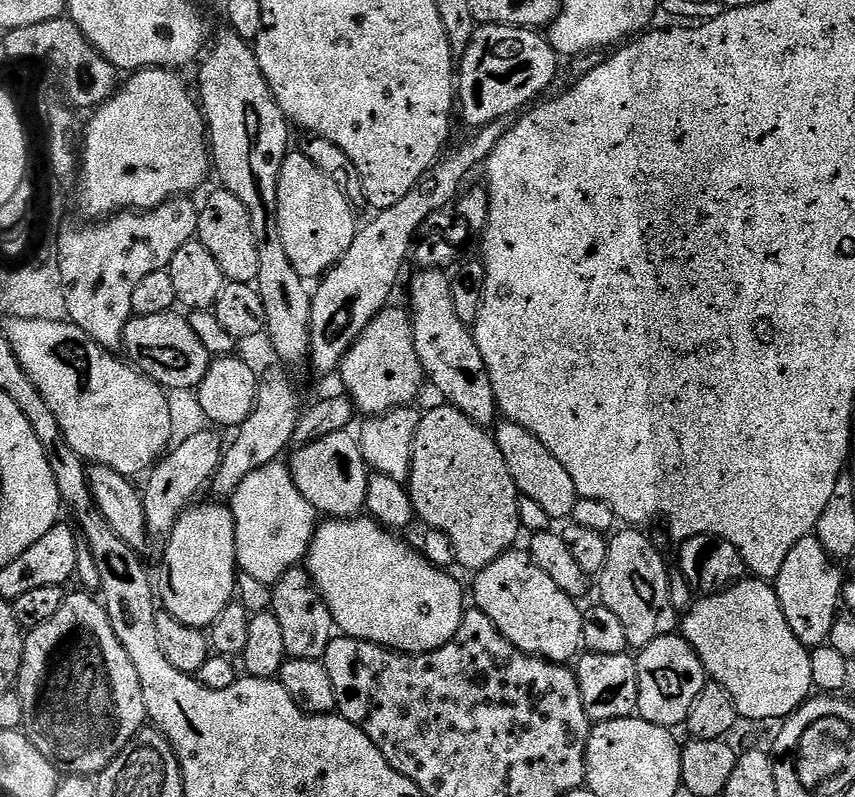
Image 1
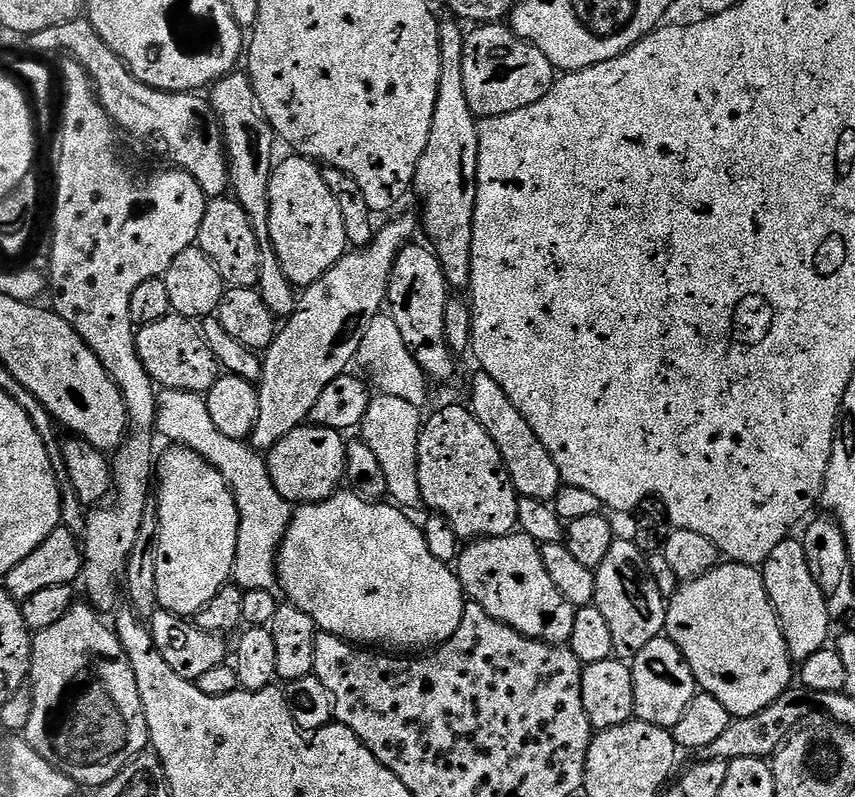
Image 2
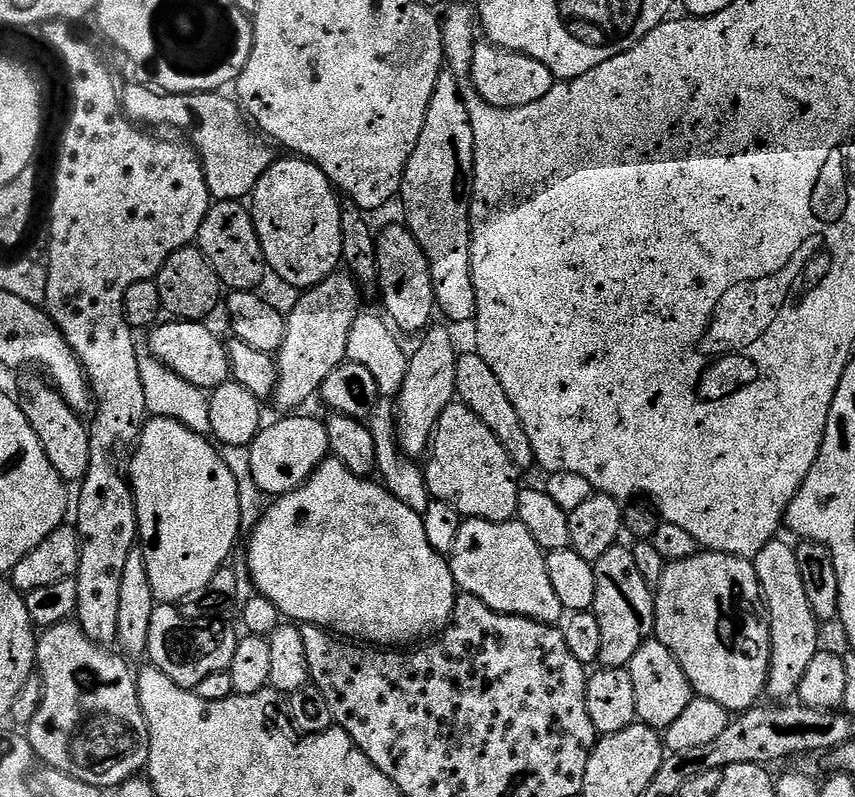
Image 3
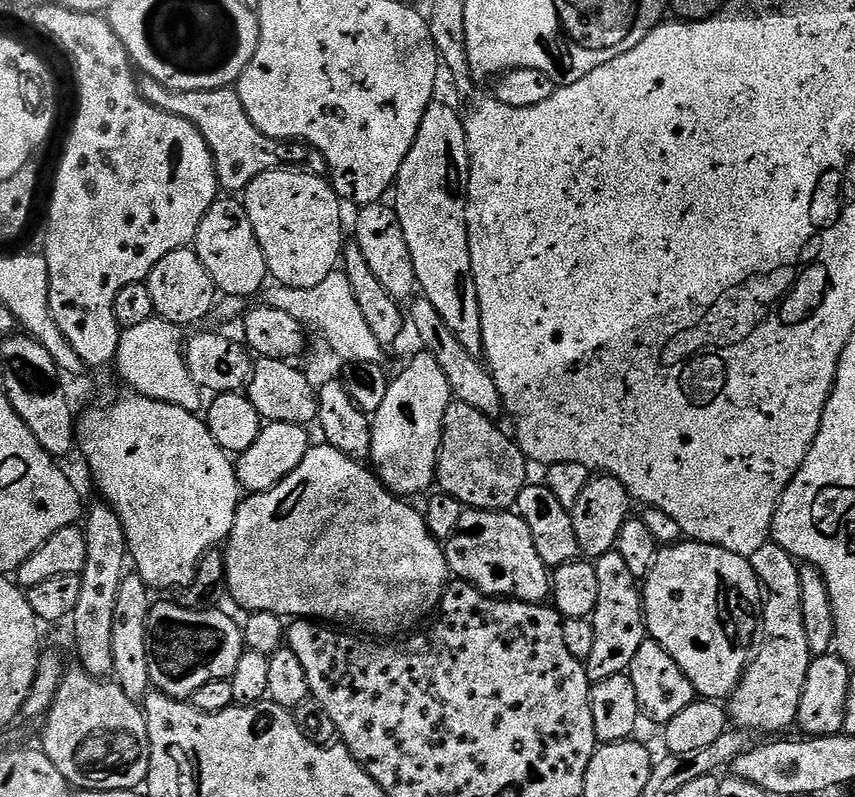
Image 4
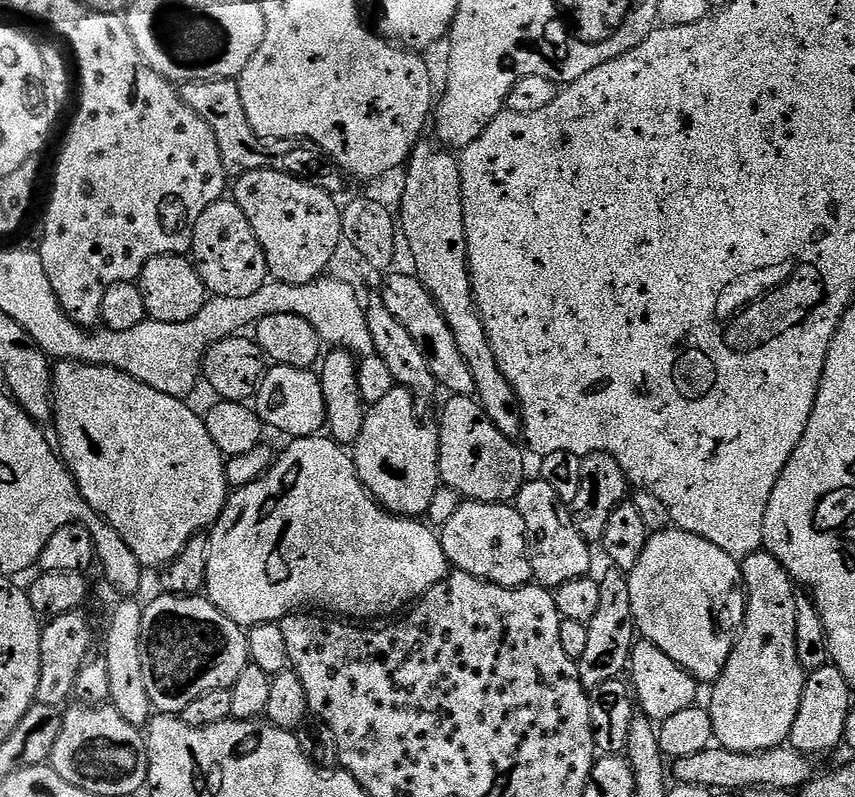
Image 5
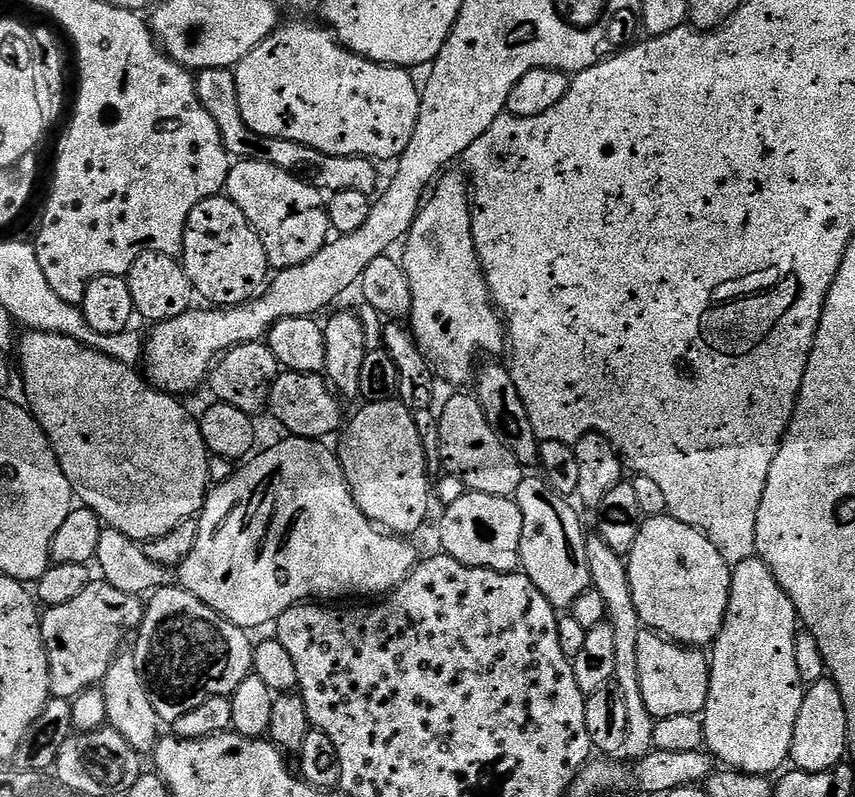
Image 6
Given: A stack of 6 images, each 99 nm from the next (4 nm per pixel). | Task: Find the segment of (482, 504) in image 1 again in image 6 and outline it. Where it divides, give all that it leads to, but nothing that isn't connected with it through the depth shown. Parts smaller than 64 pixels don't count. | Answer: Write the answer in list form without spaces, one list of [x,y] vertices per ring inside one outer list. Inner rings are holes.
[[[475,395],[452,396],[443,401],[440,413],[440,462],[443,471],[454,478],[462,478],[469,492],[515,497],[518,486],[526,475],[525,469],[514,458],[505,442],[486,422],[482,406]]]

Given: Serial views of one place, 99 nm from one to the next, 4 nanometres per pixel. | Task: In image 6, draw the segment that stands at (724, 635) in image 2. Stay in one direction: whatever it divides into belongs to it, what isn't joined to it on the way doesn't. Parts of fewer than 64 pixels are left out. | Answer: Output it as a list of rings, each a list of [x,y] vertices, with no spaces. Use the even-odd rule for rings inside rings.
[[[667,514],[649,516],[641,523],[638,539],[628,551],[626,563],[634,610],[638,610],[638,618],[645,629],[697,650],[715,641],[730,602],[733,565],[718,554],[714,542],[710,542],[706,534]]]

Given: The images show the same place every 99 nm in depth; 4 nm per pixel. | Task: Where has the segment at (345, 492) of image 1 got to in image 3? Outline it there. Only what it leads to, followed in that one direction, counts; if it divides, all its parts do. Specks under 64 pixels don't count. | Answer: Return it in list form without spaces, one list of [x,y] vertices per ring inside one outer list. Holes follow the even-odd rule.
[[[284,414],[273,424],[265,423],[260,433],[252,440],[250,454],[250,474],[258,482],[258,490],[265,497],[275,498],[301,488],[316,471],[322,461],[329,459],[328,435],[324,420],[315,420],[304,414]]]

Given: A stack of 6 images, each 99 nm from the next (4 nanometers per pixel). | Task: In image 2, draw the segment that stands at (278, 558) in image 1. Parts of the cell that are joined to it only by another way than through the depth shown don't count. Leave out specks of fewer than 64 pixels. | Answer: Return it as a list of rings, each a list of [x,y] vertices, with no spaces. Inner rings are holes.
[[[173,391],[163,397],[162,407],[156,414],[155,431],[160,432],[171,443],[183,446],[204,457],[224,475],[238,506],[238,546],[234,554],[231,583],[244,589],[273,591],[278,584],[276,562],[280,544],[286,530],[292,525],[293,505],[274,486],[268,473],[268,461],[257,449],[242,440],[231,440],[214,426],[210,418],[208,401],[200,394],[185,394]]]

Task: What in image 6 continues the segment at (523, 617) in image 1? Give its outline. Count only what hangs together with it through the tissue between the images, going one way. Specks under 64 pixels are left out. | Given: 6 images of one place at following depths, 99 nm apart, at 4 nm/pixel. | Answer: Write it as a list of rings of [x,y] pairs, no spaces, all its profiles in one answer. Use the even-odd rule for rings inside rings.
[[[465,491],[458,502],[447,505],[443,511],[440,544],[447,555],[471,568],[489,568],[495,572],[514,572],[520,568],[522,510],[518,510],[515,499]]]

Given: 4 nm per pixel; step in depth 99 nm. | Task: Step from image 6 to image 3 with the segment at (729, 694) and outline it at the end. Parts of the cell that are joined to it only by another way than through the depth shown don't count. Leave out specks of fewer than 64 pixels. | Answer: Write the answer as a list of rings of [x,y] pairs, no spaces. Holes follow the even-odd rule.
[[[783,538],[771,540],[754,557],[756,573],[760,579],[762,600],[766,605],[770,630],[772,631],[772,666],[768,671],[767,695],[776,702],[784,702],[797,695],[802,674],[810,667],[814,654],[821,651],[821,621],[816,619],[806,596],[802,582],[802,570],[798,570],[796,549]]]

